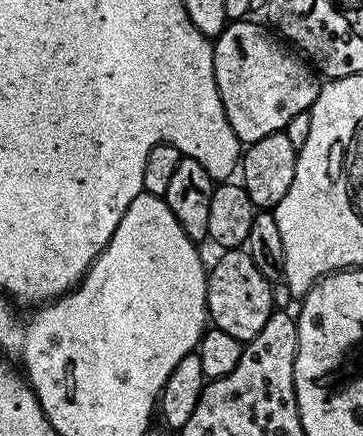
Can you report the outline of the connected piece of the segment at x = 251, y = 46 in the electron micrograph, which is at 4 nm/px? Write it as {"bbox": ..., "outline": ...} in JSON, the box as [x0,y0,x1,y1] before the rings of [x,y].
{"bbox":[213,22,320,145],"outline":[[[227,22],[226,28],[213,40],[214,72],[218,92],[224,105],[224,113],[236,137],[246,145],[260,141],[260,137],[268,137],[277,131],[285,131],[288,121],[292,121],[296,113],[304,113],[314,106],[320,90],[320,83],[315,72],[285,42],[275,38],[265,26],[262,28],[258,23],[248,22]]]}

